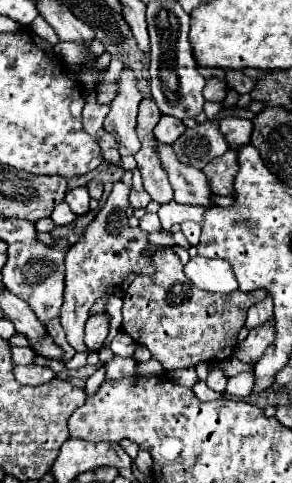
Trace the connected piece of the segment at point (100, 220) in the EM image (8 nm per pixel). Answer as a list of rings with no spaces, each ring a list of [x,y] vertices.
[[[121,180],[115,182],[105,206],[97,212],[95,220],[87,226],[83,238],[69,248],[65,256],[65,302],[61,306],[61,326],[67,334],[67,342],[77,352],[87,352],[83,342],[83,326],[89,318],[89,310],[97,298],[111,292],[123,296],[127,286],[135,280],[137,274],[153,274],[149,258],[143,258],[141,252],[149,244],[147,234],[139,228],[129,228],[127,208],[129,208],[131,188]]]

